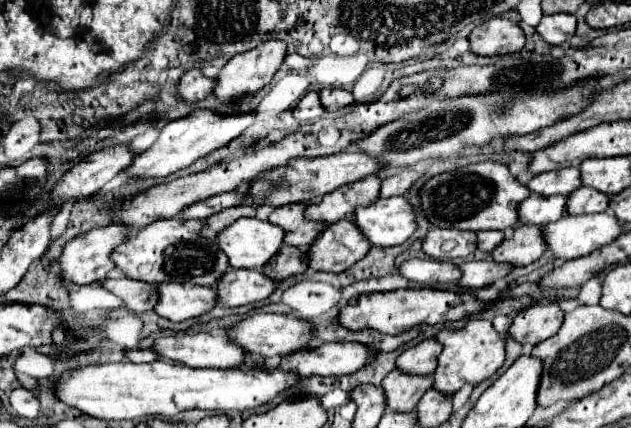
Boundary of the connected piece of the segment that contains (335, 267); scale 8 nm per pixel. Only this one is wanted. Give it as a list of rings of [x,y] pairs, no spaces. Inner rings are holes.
[[[339,220],[325,230],[307,248],[309,268],[319,272],[339,274],[361,260],[371,244],[355,230],[351,220]]]

